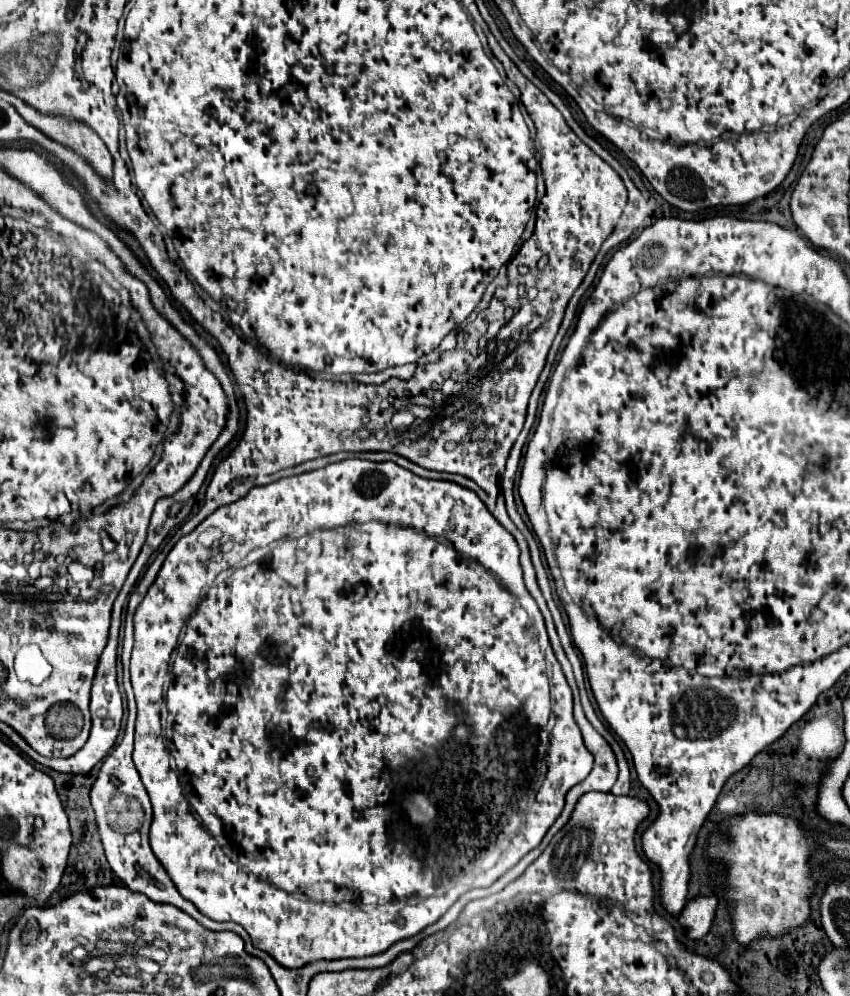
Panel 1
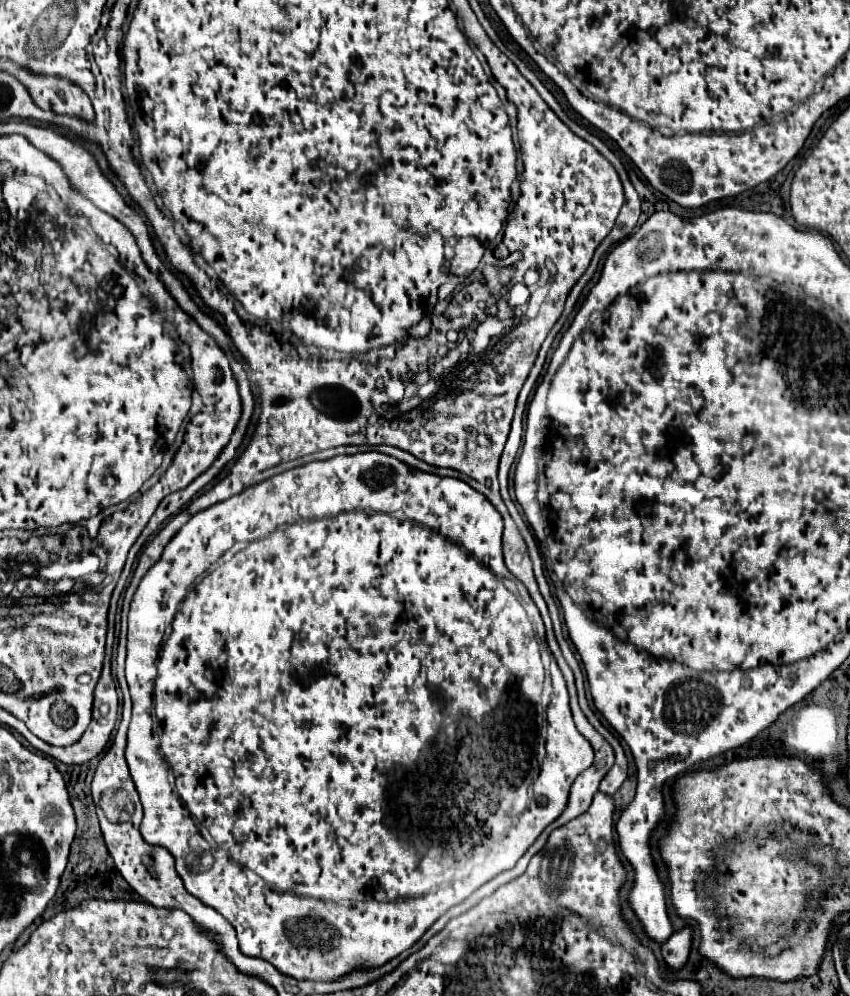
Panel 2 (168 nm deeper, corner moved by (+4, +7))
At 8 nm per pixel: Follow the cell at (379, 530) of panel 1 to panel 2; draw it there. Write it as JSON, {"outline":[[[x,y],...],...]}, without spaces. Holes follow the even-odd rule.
{"outline":[[[362,452],[354,456],[316,460],[308,466],[286,470],[256,486],[246,488],[244,492],[224,502],[206,508],[206,512],[194,514],[172,536],[160,560],[148,570],[146,578],[140,582],[140,588],[136,590],[136,596],[130,604],[126,646],[126,680],[130,686],[132,700],[126,762],[144,806],[140,834],[148,844],[162,846],[174,856],[176,870],[182,876],[186,890],[202,904],[222,914],[236,928],[240,950],[246,956],[264,958],[272,962],[282,974],[294,976],[298,980],[336,980],[360,966],[380,966],[410,948],[422,936],[418,932],[426,932],[452,904],[458,904],[460,900],[468,898],[474,892],[472,886],[480,888],[484,882],[498,876],[496,872],[510,870],[516,864],[516,860],[512,858],[520,858],[528,850],[528,846],[540,836],[540,832],[550,822],[554,822],[566,808],[570,784],[582,770],[592,764],[594,750],[590,742],[576,730],[572,712],[568,712],[568,716],[560,716],[560,720],[552,716],[552,720],[548,720],[546,758],[542,766],[538,766],[538,750],[544,744],[542,726],[538,720],[538,704],[542,696],[542,682],[551,680],[549,668],[555,658],[548,647],[546,633],[545,636],[537,636],[536,629],[526,616],[518,598],[508,592],[508,588],[504,588],[504,584],[500,582],[500,578],[516,580],[504,564],[502,532],[502,516],[480,492],[470,488],[466,482],[458,478],[442,478],[438,474],[414,470],[400,460],[380,452]],[[376,512],[394,512],[394,516],[378,518]],[[236,542],[250,542],[250,546],[234,554],[228,562],[220,562],[218,568],[206,570]],[[480,564],[484,564],[486,568]],[[182,600],[184,604],[180,604]],[[152,692],[153,701],[156,701],[153,705]],[[440,700],[442,708],[446,706],[446,716],[440,716]],[[155,720],[158,721],[157,724],[154,723]],[[532,782],[534,796],[544,794],[548,798],[546,806],[536,806],[536,798],[528,802],[528,788]],[[176,792],[179,796],[176,796]],[[412,796],[416,796],[416,800]],[[194,816],[202,826],[208,828],[210,836],[220,848],[216,848],[202,836],[200,824],[194,820]],[[194,850],[210,852],[214,856],[214,864],[204,872],[194,872],[188,866],[188,856]],[[484,862],[488,862],[490,866],[484,866]],[[450,880],[452,884],[444,884]],[[440,884],[444,884],[444,888],[438,888]]]}

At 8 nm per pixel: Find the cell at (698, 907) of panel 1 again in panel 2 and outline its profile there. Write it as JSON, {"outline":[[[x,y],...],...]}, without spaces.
{"outline":[[[684,926],[682,930],[674,932],[664,944],[662,944],[662,956],[668,966],[682,968],[682,964],[688,960],[692,944],[692,928]]]}

